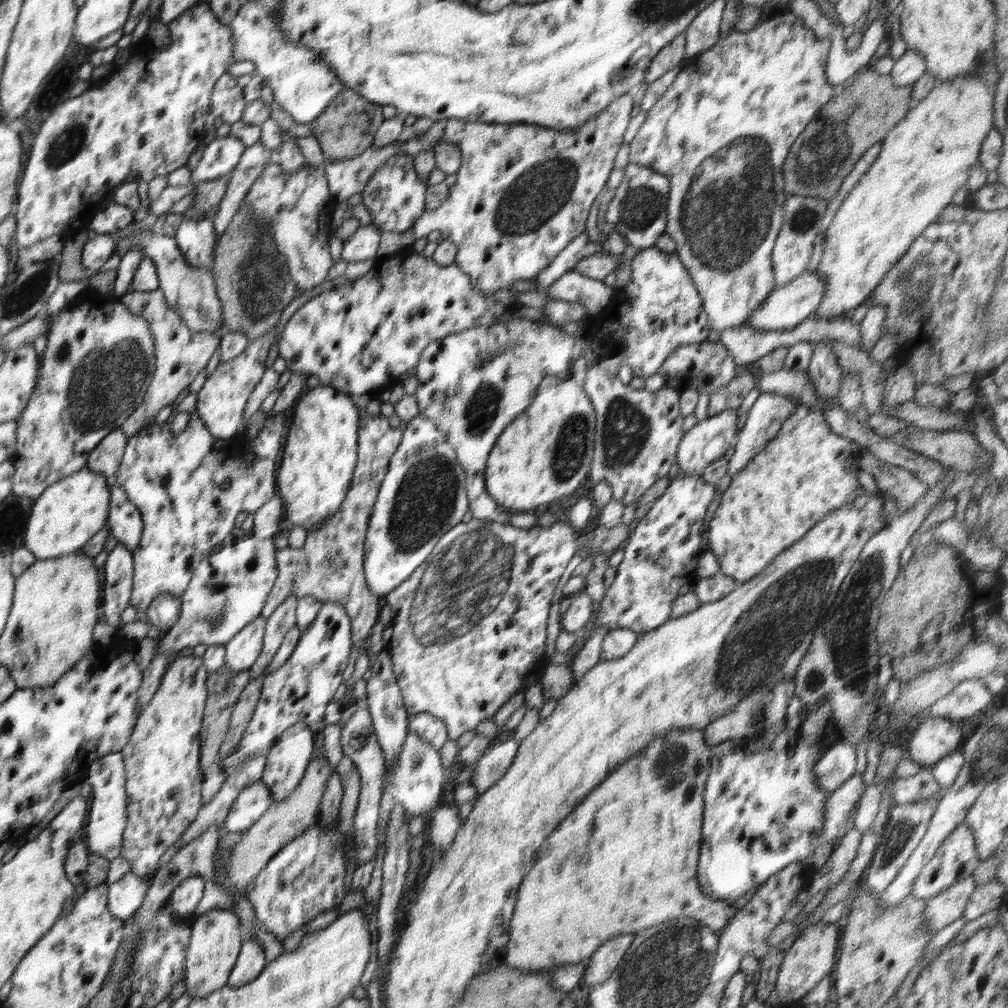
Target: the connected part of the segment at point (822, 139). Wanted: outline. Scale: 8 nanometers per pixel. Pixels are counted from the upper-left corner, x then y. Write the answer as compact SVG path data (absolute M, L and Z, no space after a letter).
M859 73L852 85L838 91L816 114L790 147L782 168L786 196L818 197L830 202L861 156L886 138L906 118L912 106L913 85L898 86L890 74Z

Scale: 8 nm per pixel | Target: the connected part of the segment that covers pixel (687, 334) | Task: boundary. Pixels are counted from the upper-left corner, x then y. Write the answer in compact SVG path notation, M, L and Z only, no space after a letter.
M657 247L641 249L632 259L632 279L624 292L618 296L618 314L620 318L616 320L620 330L628 330L628 344L624 346L626 350L620 352L624 357L622 362L628 364L636 378L648 379L657 374L657 370L662 366L669 354L676 350L677 346L687 345L695 342L702 342L712 338L713 331L709 325L708 317L704 313L702 299L698 294L697 286L692 282L683 262L677 254L664 252Z

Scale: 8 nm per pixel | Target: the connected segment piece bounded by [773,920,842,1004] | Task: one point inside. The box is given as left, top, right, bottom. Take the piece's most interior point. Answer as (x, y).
(813, 955)

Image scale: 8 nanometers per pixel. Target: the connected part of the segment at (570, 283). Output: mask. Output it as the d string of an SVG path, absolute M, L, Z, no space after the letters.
M572 269L555 280L547 289L549 298L577 302L587 308L588 315L595 315L610 304L616 287L608 287L603 280L582 276Z

